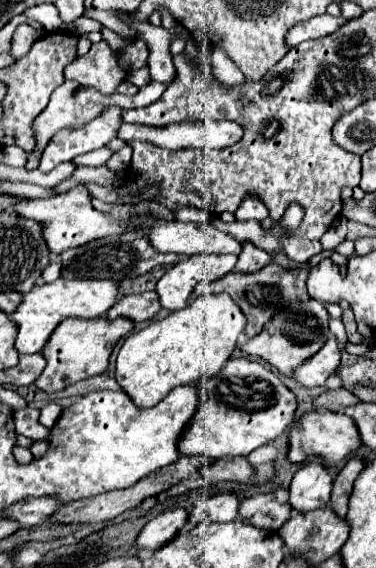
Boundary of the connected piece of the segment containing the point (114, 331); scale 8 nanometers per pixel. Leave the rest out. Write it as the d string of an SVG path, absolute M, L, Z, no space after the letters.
M68 317L64 319L48 339L46 347L42 349L44 357L48 359L46 369L42 375L34 381L38 389L46 393L60 391L76 381L102 375L108 369L108 357L112 355L114 345L118 343L120 337L130 333L134 329L134 323L130 319L106 319L106 317L96 317L96 319L74 319Z

